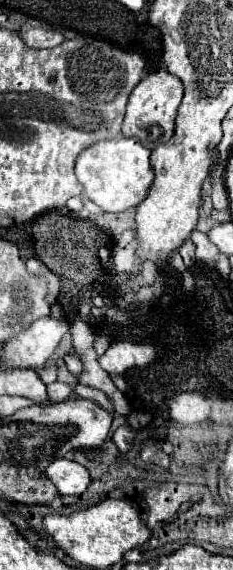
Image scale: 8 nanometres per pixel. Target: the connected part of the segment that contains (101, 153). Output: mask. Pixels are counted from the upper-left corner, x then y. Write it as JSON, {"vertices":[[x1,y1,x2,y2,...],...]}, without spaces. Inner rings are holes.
{"vertices":[[124,136,96,142,76,158,76,178,84,186,84,194,104,212,124,212,132,206,138,206,146,198,146,190,154,178,150,168,150,150,144,148,138,140],[114,206,120,206,122,210]]}

